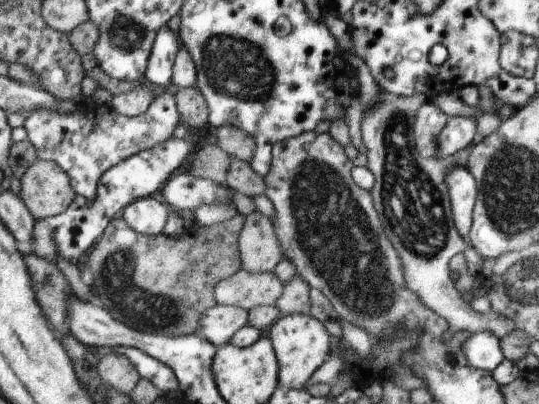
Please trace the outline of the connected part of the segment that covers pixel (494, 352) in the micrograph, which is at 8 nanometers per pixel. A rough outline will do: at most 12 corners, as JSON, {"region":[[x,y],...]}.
{"region":[[490,332],[473,333],[460,344],[468,366],[493,370],[504,360]]}

